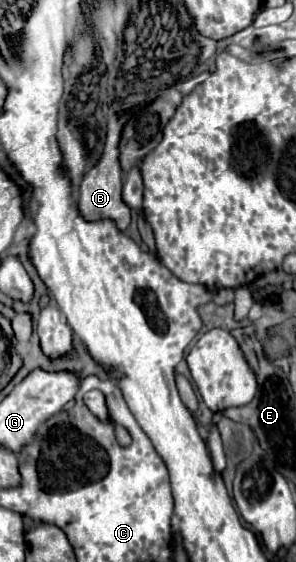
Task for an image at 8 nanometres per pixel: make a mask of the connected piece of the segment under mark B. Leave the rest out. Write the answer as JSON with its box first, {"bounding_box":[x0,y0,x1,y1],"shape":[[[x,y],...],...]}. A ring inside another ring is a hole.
{"bounding_box":[79,123,131,231],"shape":[[[123,123],[107,127],[107,141],[105,141],[105,151],[99,159],[99,163],[89,169],[83,177],[83,183],[79,187],[79,209],[81,215],[89,221],[97,219],[113,219],[121,231],[125,231],[131,223],[131,209],[123,205],[123,169],[119,165],[119,137],[123,131]]]}

